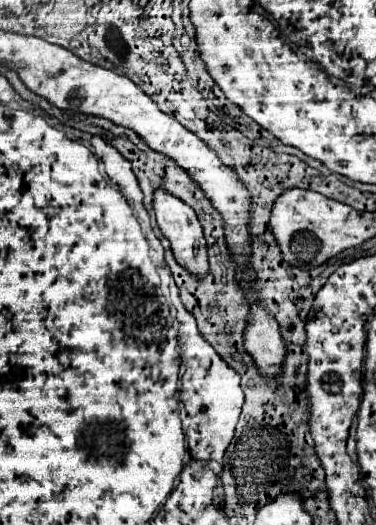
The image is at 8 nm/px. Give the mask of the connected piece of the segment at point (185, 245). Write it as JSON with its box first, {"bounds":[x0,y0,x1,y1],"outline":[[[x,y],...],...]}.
{"bounds":[154,190,208,278],"outline":[[[156,190],[154,192],[154,212],[156,212],[158,228],[168,238],[176,262],[180,266],[184,266],[186,270],[190,270],[190,274],[194,274],[196,278],[204,278],[206,270],[208,270],[208,252],[206,252],[206,240],[202,234],[202,226],[196,218],[194,210],[188,204],[184,204],[182,200],[178,200],[176,196],[172,196],[164,190]]]}

